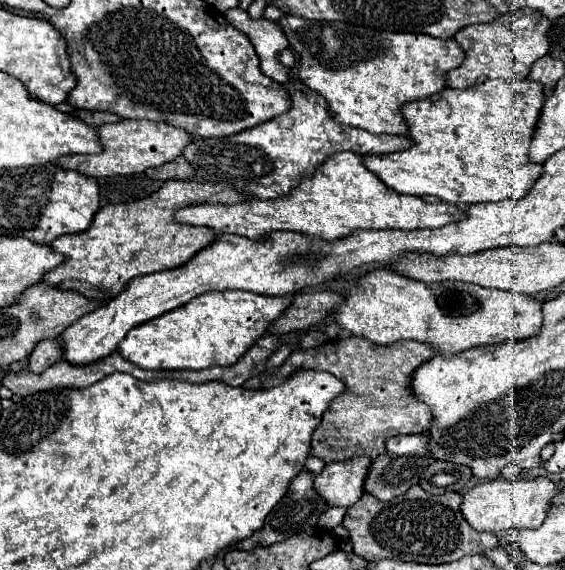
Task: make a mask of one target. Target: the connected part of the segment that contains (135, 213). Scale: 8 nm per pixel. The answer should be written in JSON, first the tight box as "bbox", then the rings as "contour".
{"bbox":[44,181,248,301],"contour":[[[166,181],[160,191],[152,193],[146,199],[138,199],[132,203],[118,203],[118,205],[106,205],[102,207],[92,225],[84,231],[84,233],[76,233],[76,235],[64,235],[58,241],[52,241],[52,249],[66,255],[66,261],[52,269],[50,273],[46,273],[44,281],[48,285],[60,287],[60,289],[74,289],[78,293],[84,293],[90,299],[102,299],[108,301],[112,297],[116,297],[118,293],[124,291],[124,287],[128,285],[130,279],[140,277],[140,275],[148,275],[148,273],[156,273],[156,271],[166,271],[166,269],[176,269],[184,263],[188,263],[198,251],[206,249],[208,243],[212,245],[212,241],[216,239],[216,233],[212,229],[206,227],[192,227],[192,225],[180,225],[176,223],[174,215],[178,209],[190,207],[190,205],[202,205],[202,203],[214,203],[214,205],[232,205],[232,203],[240,203],[248,199],[248,193],[236,191],[234,187],[226,185],[226,183],[200,183],[200,181]]]}

